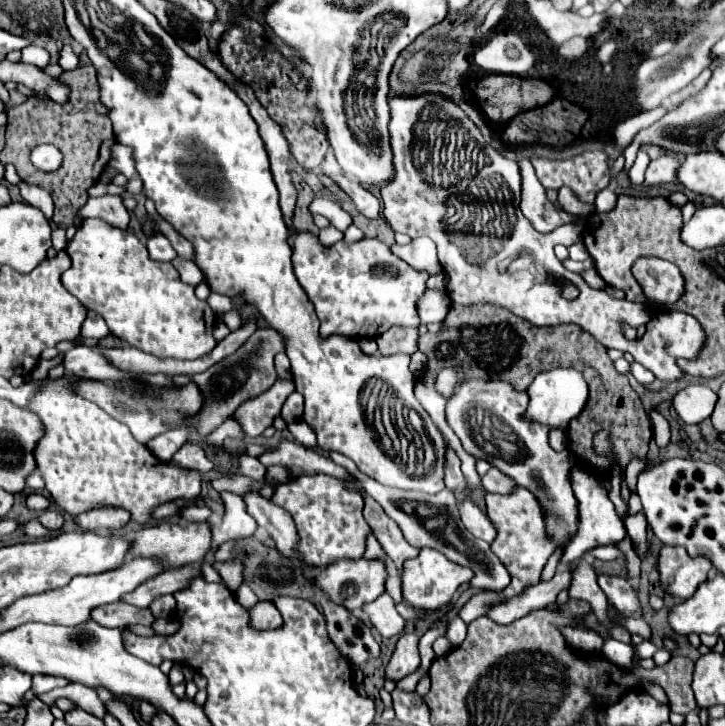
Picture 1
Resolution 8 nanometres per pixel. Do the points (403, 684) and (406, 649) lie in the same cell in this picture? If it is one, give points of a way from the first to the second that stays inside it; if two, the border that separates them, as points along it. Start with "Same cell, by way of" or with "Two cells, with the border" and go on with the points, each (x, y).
Two cells, with the border (396, 683), (397, 681), (413, 674), (421, 665)

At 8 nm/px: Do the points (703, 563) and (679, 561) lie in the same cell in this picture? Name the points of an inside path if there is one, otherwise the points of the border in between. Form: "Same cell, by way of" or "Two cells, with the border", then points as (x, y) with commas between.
Same cell, by way of (691, 566)

